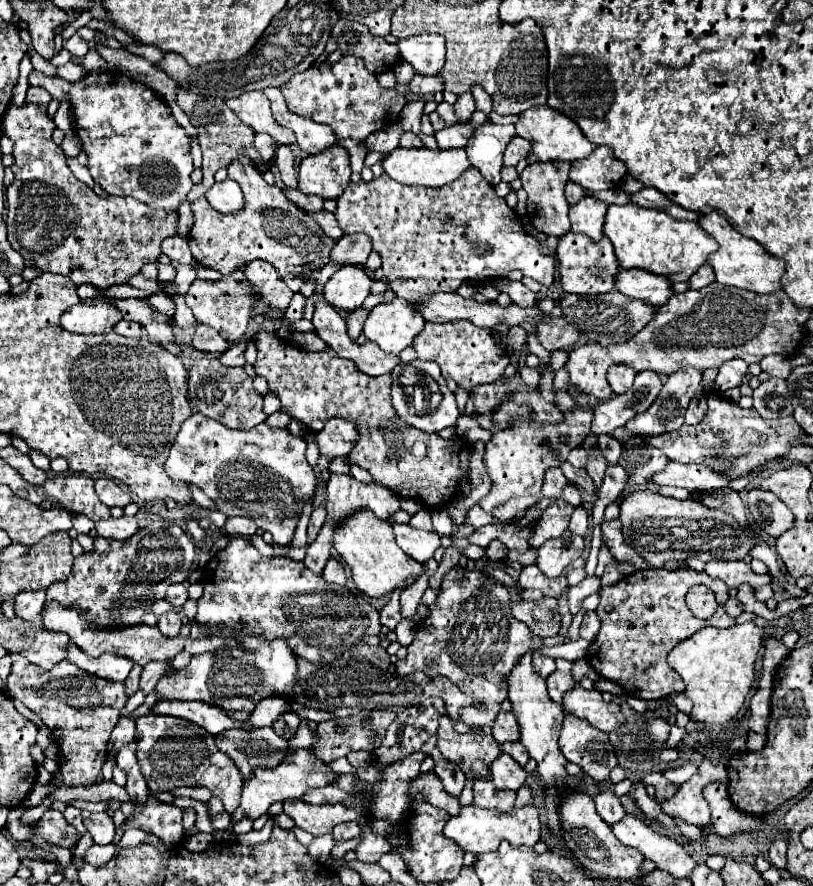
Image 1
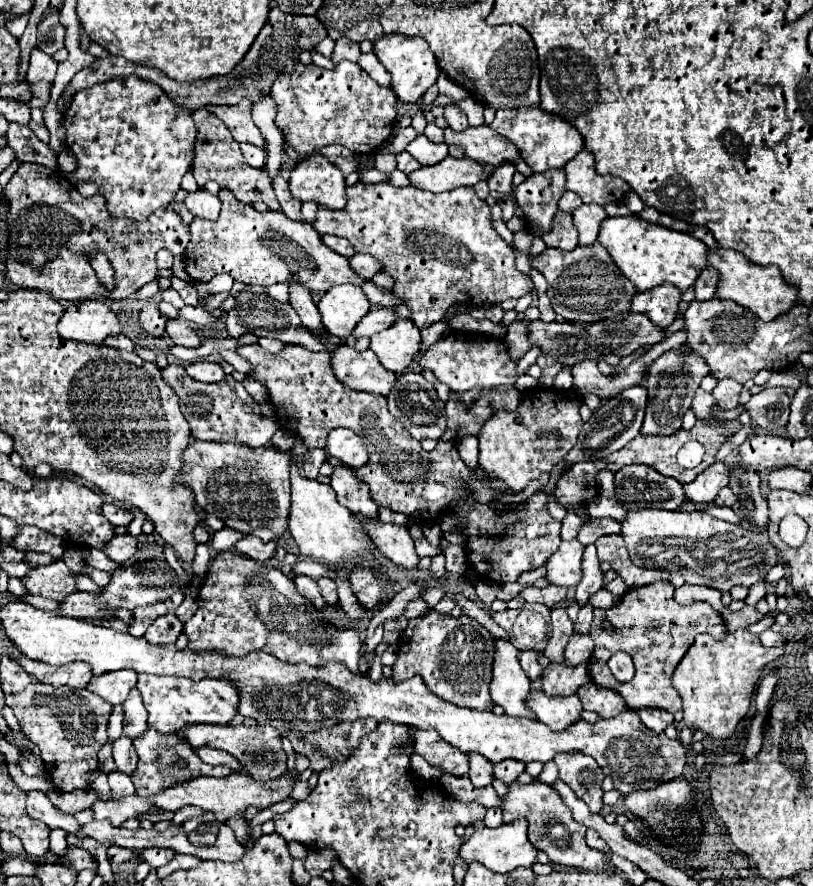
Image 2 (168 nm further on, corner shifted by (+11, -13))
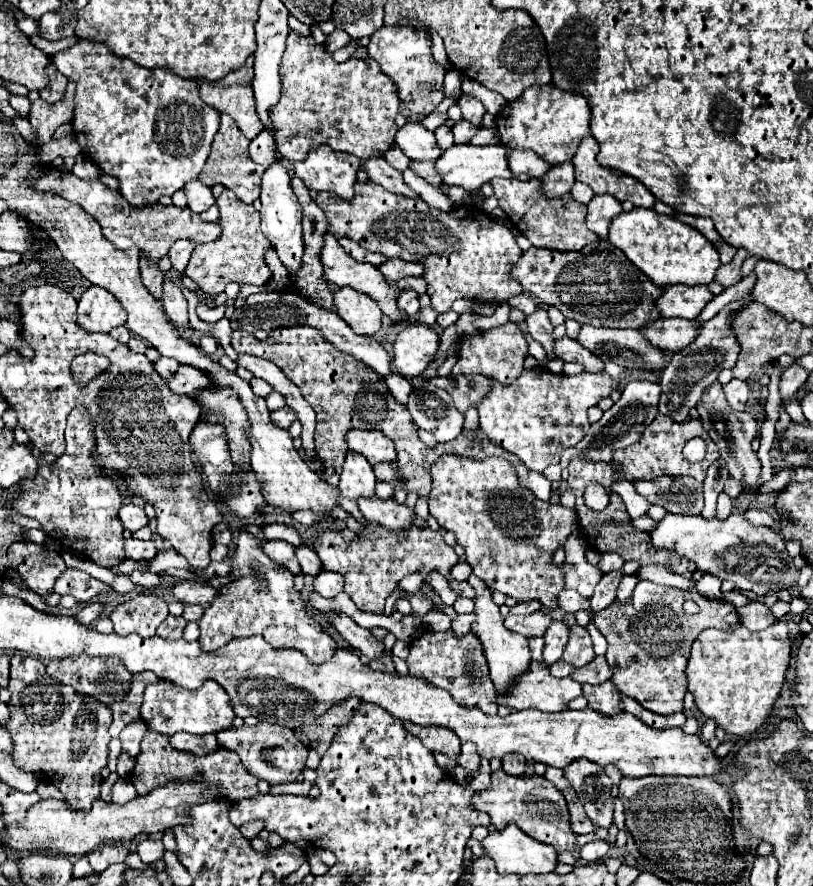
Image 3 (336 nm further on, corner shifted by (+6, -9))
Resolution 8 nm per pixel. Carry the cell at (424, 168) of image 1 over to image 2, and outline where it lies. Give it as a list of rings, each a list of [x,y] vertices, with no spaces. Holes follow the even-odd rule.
[[[447,156],[445,160],[441,160],[441,164],[421,166],[419,170],[411,172],[409,180],[413,188],[441,194],[457,186],[475,186],[485,176],[487,174],[483,172],[481,164],[477,164],[475,160]]]

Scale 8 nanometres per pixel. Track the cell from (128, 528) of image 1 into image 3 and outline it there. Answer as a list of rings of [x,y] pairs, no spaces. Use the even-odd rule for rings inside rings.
[[[130,538],[126,540],[124,548],[126,548],[126,556],[132,560],[152,560],[156,556],[156,546],[152,540],[144,542],[144,540]]]

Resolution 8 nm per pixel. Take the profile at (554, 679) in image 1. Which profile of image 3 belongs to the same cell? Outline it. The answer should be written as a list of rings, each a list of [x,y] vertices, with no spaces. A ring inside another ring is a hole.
[[[596,656],[588,666],[574,670],[572,678],[578,680],[580,684],[584,684],[584,682],[586,684],[602,684],[612,678],[612,670],[610,670],[604,656]]]

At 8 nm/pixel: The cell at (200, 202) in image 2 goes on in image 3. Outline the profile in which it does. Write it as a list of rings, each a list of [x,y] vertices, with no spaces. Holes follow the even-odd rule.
[[[198,178],[190,180],[184,184],[184,192],[186,192],[186,200],[188,200],[188,208],[192,212],[204,212],[208,210],[216,200],[212,196],[212,190],[202,184]]]

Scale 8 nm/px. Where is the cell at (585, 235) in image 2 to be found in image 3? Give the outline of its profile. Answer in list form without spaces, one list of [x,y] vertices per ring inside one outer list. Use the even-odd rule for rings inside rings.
[[[610,194],[594,196],[588,204],[586,224],[594,234],[598,234],[598,238],[606,238],[612,218],[618,216],[620,212],[622,212],[622,204],[614,196]]]

